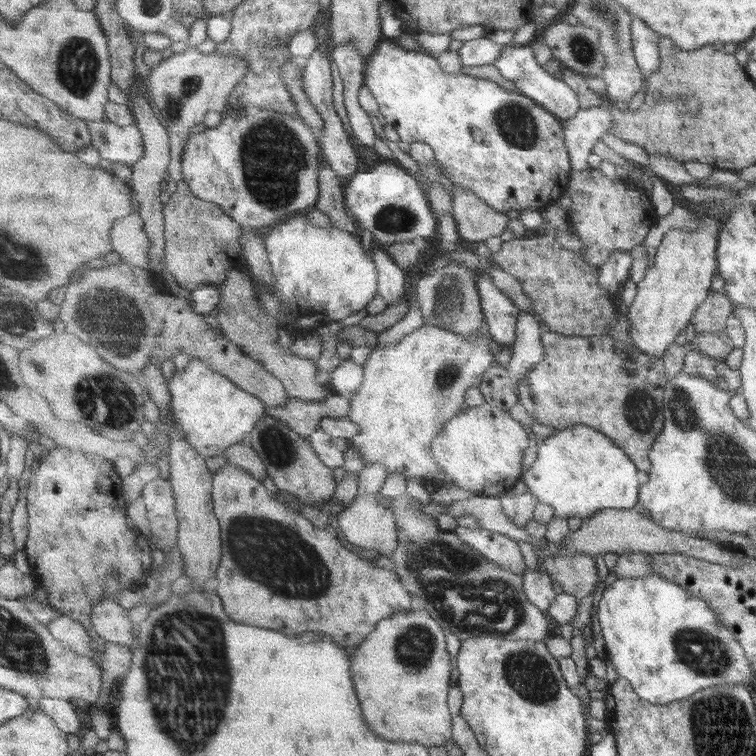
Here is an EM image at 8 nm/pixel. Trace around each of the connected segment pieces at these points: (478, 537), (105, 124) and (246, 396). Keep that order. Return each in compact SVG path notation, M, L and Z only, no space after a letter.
M459 526L455 531L463 541L473 546L481 555L489 561L497 563L501 567L512 569L515 573L525 574L528 570L524 563L521 550L517 546L517 540L510 536L491 532L485 528L462 528Z
M107 120L85 121L91 129L92 145L99 150L102 158L133 167L145 156L144 135L136 124L119 126Z
M191 358L183 370L173 371L169 382L173 398L172 424L184 432L187 441L205 459L222 456L231 446L248 441L248 435L267 415L264 400L242 390L203 359Z

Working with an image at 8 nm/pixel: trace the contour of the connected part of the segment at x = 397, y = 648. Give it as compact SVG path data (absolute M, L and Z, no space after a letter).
M411 608L380 620L376 629L353 654L351 671L365 721L383 738L405 743L423 743L427 747L449 746L452 742L451 712L447 706L451 688L451 656L447 652L445 634L440 622L426 610Z

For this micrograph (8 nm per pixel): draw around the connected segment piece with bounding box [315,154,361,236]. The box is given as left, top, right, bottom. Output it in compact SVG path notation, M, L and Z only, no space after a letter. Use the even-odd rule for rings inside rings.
M321 154L321 168L320 197L315 208L325 212L331 218L334 227L358 236L361 228L358 226L357 220L350 214L349 209L347 209L344 187L333 173L325 154Z

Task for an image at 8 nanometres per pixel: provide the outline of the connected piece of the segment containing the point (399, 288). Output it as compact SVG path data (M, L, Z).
M372 249L373 259L379 271L379 292L387 305L403 300L406 269L401 268L389 254L381 249Z

